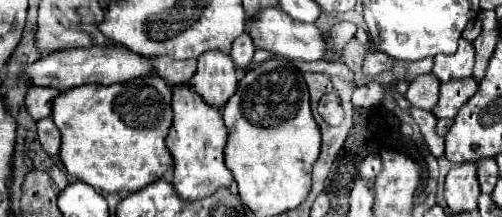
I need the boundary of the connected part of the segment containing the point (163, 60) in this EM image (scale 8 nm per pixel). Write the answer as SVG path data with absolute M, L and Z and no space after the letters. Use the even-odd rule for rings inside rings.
M157 57L157 59L153 59L153 65L155 65L155 71L157 71L159 77L169 79L173 83L187 83L197 71L195 59L177 61L177 59L171 59L171 57Z

